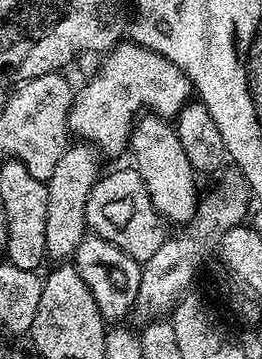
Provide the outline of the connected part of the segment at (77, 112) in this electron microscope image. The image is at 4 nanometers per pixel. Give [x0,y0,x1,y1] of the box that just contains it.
[69,39,191,157]

